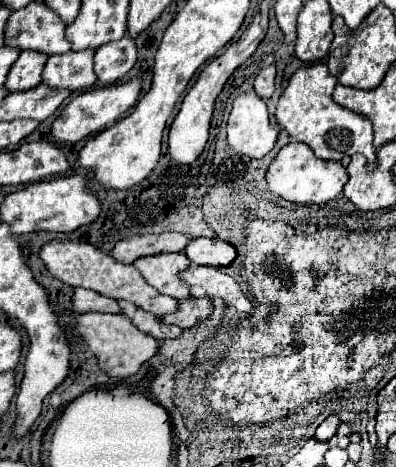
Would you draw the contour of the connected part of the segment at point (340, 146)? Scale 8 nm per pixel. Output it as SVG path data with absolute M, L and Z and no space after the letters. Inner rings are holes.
M326 64L298 68L278 100L276 120L290 134L292 140L308 144L322 160L336 160L346 166L350 162L350 156L360 152L366 156L368 166L374 166L376 148L372 146L372 122L366 120L362 114L356 114L332 100L336 84L338 80L330 74Z

